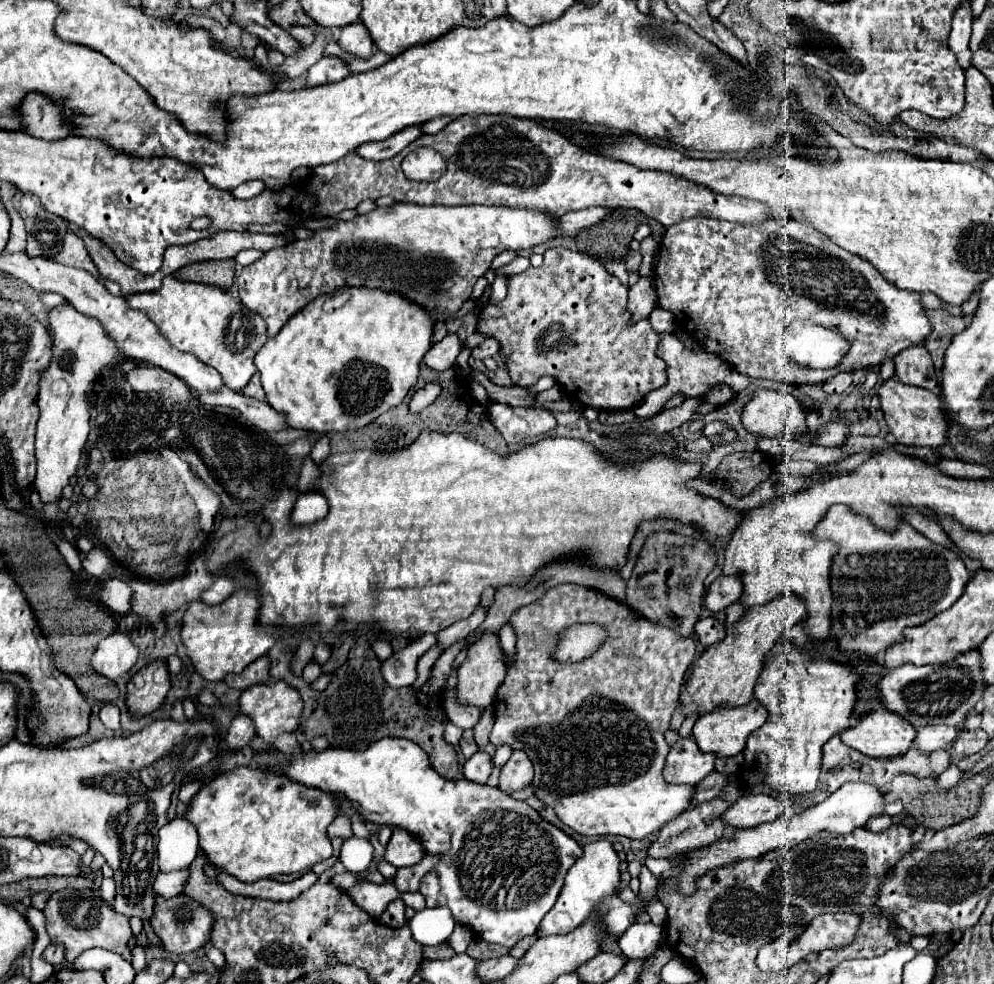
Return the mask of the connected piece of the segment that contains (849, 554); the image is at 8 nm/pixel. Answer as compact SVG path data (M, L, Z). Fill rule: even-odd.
M831 507L825 519L815 527L815 537L833 539L841 545L831 569L833 633L845 651L859 651L871 659L875 659L877 653L889 645L899 643L903 629L921 625L933 615L949 609L959 599L965 583L971 577L971 571L955 551L933 543L921 533L909 541L899 541L899 533L883 533L881 529L875 529L867 517L859 517L847 507Z

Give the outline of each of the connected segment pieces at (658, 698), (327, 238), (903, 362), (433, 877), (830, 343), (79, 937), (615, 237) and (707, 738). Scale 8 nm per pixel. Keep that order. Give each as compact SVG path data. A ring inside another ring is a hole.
M573 583L549 589L539 601L517 609L511 615L511 625L517 631L517 661L507 669L507 677L493 701L497 721L491 731L491 743L505 743L529 755L535 765L535 795L553 807L565 825L589 837L625 835L645 839L689 811L695 785L667 783L663 781L661 769L667 755L663 733L669 729L685 673L693 663L695 641L679 637L677 631L637 615L629 605L597 589ZM579 623L603 625L607 631L605 641L583 661L557 661L555 651L563 631Z
M395 203L391 207L377 207L367 215L357 215L351 221L339 221L331 229L319 229L311 239L293 241L277 249L269 249L261 259L247 265L237 277L239 299L251 311L265 319L267 335L273 337L287 323L287 319L311 303L319 295L331 295L343 285L365 285L379 287L385 291L397 291L413 303L419 303L435 317L439 311L455 313L473 291L475 281L485 275L493 257L503 249L527 249L557 237L557 221L549 215L529 209L507 209L507 207L421 207Z
M911 345L895 357L895 373L907 385L919 385L933 393L939 391L937 371L925 345Z
M385 737L365 751L339 747L329 747L323 751L311 749L307 753L299 751L295 755L281 751L263 751L257 753L257 759L263 761L267 769L279 771L291 781L351 799L355 809L363 813L365 821L371 821L375 825L403 827L415 833L423 841L427 853L441 855L439 865L423 877L419 887L419 893L425 897L427 907L449 907L457 923L471 927L487 943L497 943L511 949L523 937L533 935L545 913L555 905L569 867L583 853L581 845L573 837L563 833L553 823L545 821L533 807L513 799L499 787L479 785L467 779L443 779L431 767L427 753L409 739Z
M793 321L785 337L785 349L797 365L829 369L841 361L843 353L847 353L847 343L831 329L811 321Z
M63 889L51 895L43 915L47 919L47 933L51 941L65 945L65 961L71 963L75 957L91 947L103 947L131 959L131 949L127 941L133 937L129 927L129 917L115 913L95 891L91 889Z
M635 213L635 217L621 217L621 219L607 217L597 225L581 229L575 235L577 249L595 257L603 257L603 255L625 257L629 253L629 243L633 241L633 233L641 223L647 223L655 231L655 241L661 241L665 227L659 225L659 221L645 217L643 213Z
M751 699L747 705L741 705L741 707L719 705L711 713L705 713L697 719L697 723L693 727L693 737L695 737L701 751L717 753L719 757L735 755L745 749L745 741L747 741L749 733L759 729L765 721L767 721L767 709L757 699Z

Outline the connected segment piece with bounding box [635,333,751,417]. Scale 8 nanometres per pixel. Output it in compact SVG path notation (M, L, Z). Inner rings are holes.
M663 333L661 335L661 347L659 347L659 353L661 357L665 359L669 371L667 371L667 383L655 391L651 391L643 403L635 409L635 415L637 417L653 417L661 411L661 407L665 405L665 401L675 395L675 393L685 393L689 397L701 397L705 395L709 389L713 389L715 385L729 385L733 391L745 391L751 387L751 379L745 377L745 375L739 375L735 373L727 363L719 361L717 357L711 357L705 349L697 349L697 351L689 351L685 349L685 345L681 341L677 341L671 333Z

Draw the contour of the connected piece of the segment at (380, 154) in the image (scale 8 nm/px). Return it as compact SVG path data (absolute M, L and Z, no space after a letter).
M411 125L411 129L403 129L403 133L395 133L395 137L387 137L387 141L361 145L361 149L355 149L355 153L371 161L385 161L385 159L395 157L401 149L405 149L419 135L421 135L421 125Z

